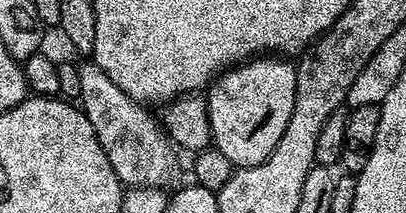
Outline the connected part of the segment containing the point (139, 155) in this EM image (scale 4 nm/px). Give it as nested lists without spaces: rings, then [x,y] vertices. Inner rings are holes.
[[[91,60],[82,61],[77,66],[80,81],[79,99],[80,109],[84,110],[87,120],[91,120],[91,126],[99,136],[99,144],[103,145],[104,154],[111,161],[111,166],[119,176],[122,185],[129,188],[163,188],[167,186],[177,172],[176,149],[162,130],[158,119],[153,119],[148,114],[146,107],[128,98],[103,68],[99,68]]]

